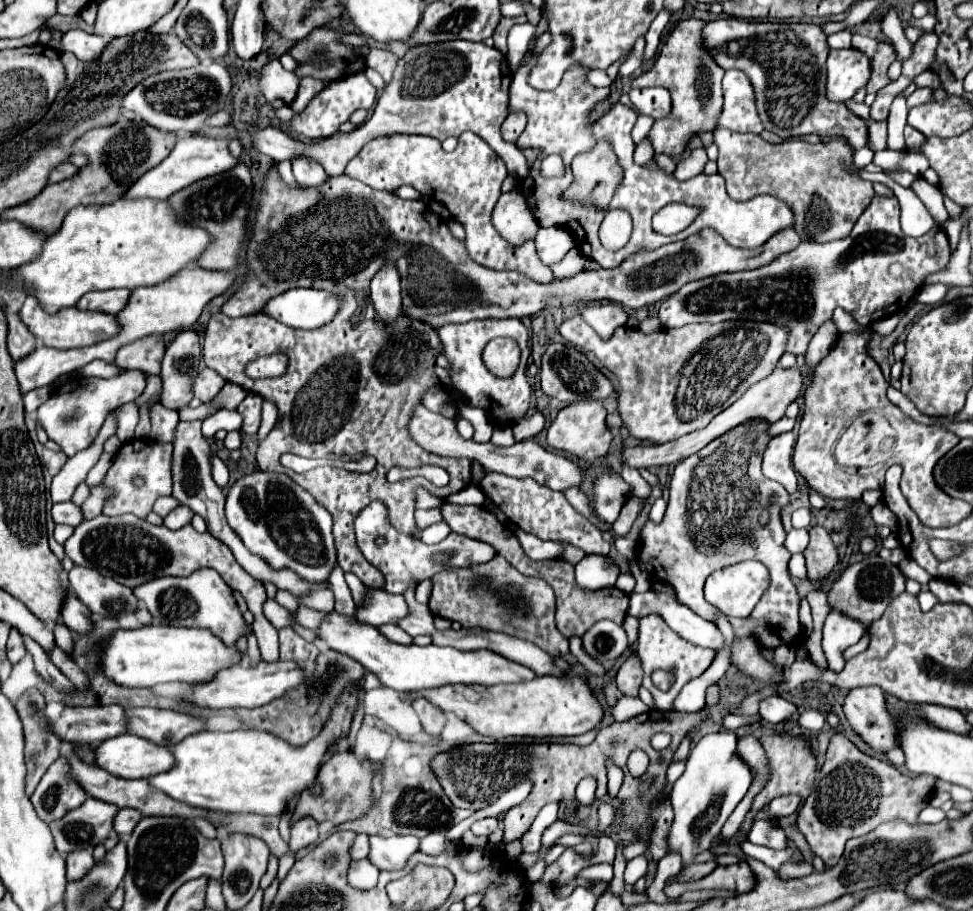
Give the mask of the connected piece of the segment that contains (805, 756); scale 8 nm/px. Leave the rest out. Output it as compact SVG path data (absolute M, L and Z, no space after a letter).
M790 733L764 735L760 741L762 741L766 753L768 753L768 759L770 759L772 779L770 779L768 785L756 795L756 799L754 799L754 803L752 803L752 809L750 809L750 813L746 815L746 821L744 821L742 827L740 827L740 833L742 833L742 835L748 833L752 821L754 821L754 815L756 815L764 805L768 805L774 797L788 795L788 793L796 793L796 795L800 795L802 799L806 799L806 797L812 793L812 789L814 789L814 779L816 779L816 755L814 755L814 751L812 751L812 747L810 747L808 741L796 739L796 737L790 735Z

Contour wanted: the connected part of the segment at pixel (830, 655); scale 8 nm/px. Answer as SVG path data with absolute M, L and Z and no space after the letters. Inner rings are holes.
M830 611L828 619L824 623L824 639L822 639L822 649L828 661L828 667L834 671L842 671L844 669L844 651L858 643L860 637L864 635L864 627L862 623L848 619L846 615L838 613L838 611Z

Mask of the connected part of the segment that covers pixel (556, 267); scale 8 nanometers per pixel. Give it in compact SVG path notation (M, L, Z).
M574 247L565 255L560 263L550 265L550 269L552 269L552 273L556 277L564 279L564 277L572 277L578 271L582 271L584 269L584 261L586 261L586 257L584 257L578 247Z

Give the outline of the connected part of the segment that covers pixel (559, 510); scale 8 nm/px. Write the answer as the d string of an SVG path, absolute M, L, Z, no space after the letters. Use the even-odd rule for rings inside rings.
M486 473L486 477L480 481L480 489L492 499L496 507L502 509L502 513L522 527L524 531L550 541L564 541L574 547L580 547L584 553L596 553L596 555L608 555L610 543L602 539L602 533L596 525L592 525L586 517L582 517L564 497L564 493L550 491L548 487L542 487L534 483L534 479L514 479L498 473Z

